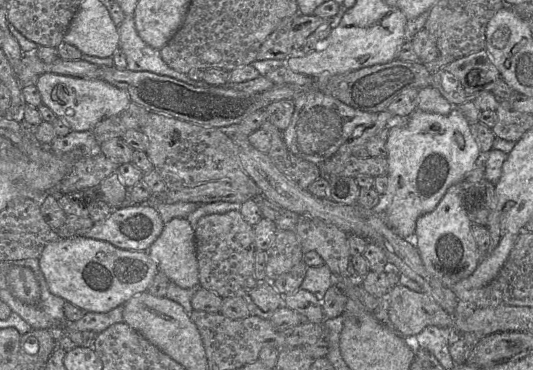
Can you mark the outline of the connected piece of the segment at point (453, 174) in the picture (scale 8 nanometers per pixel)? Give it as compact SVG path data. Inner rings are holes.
M416 108L403 126L390 127L386 143L389 186L382 197L389 225L404 239L412 239L417 219L433 211L452 185L464 180L481 153L471 124L458 108L449 114Z

